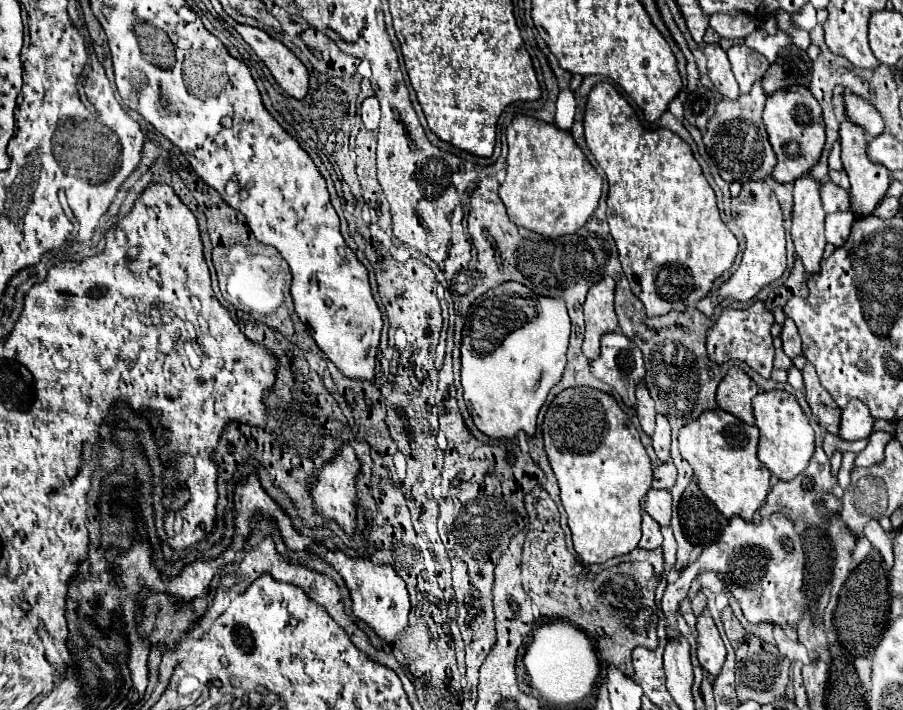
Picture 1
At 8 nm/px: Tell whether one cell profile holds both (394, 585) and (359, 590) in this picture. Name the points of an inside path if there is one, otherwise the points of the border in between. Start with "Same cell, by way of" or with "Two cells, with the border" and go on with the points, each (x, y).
Same cell, by way of (376, 580)

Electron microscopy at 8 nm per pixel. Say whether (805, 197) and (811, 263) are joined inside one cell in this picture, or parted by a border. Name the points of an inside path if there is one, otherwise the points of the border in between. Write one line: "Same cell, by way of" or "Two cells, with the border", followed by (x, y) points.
Same cell, by way of (805, 230)

